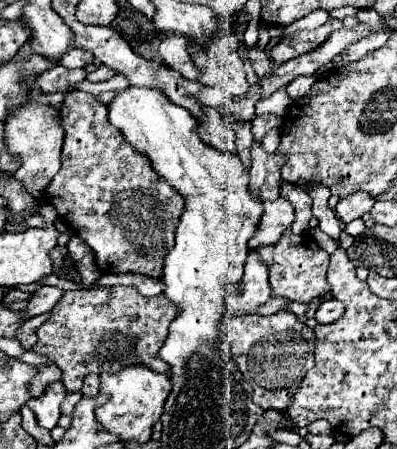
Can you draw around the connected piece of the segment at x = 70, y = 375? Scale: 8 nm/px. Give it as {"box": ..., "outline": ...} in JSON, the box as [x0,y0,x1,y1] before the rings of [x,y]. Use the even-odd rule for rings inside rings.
{"box":[33,287,175,393],"outline":[[[103,287],[65,291],[53,307],[53,315],[37,329],[33,351],[47,355],[61,371],[63,385],[69,393],[79,393],[85,375],[99,373],[115,359],[117,367],[145,363],[147,367],[167,373],[169,365],[159,357],[159,349],[167,339],[169,323],[175,307],[165,295],[145,297],[135,287]]]}

